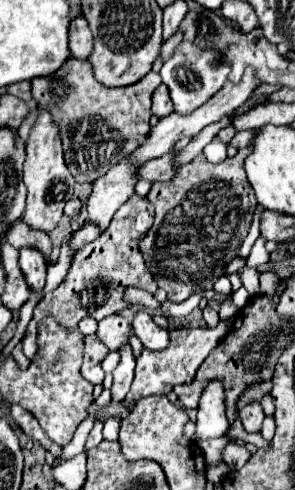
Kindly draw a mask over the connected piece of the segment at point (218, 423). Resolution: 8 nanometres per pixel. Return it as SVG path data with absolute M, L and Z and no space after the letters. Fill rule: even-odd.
M210 382L200 398L198 414L196 414L196 434L194 442L210 440L224 436L228 430L228 418L224 408L224 388L220 382Z

